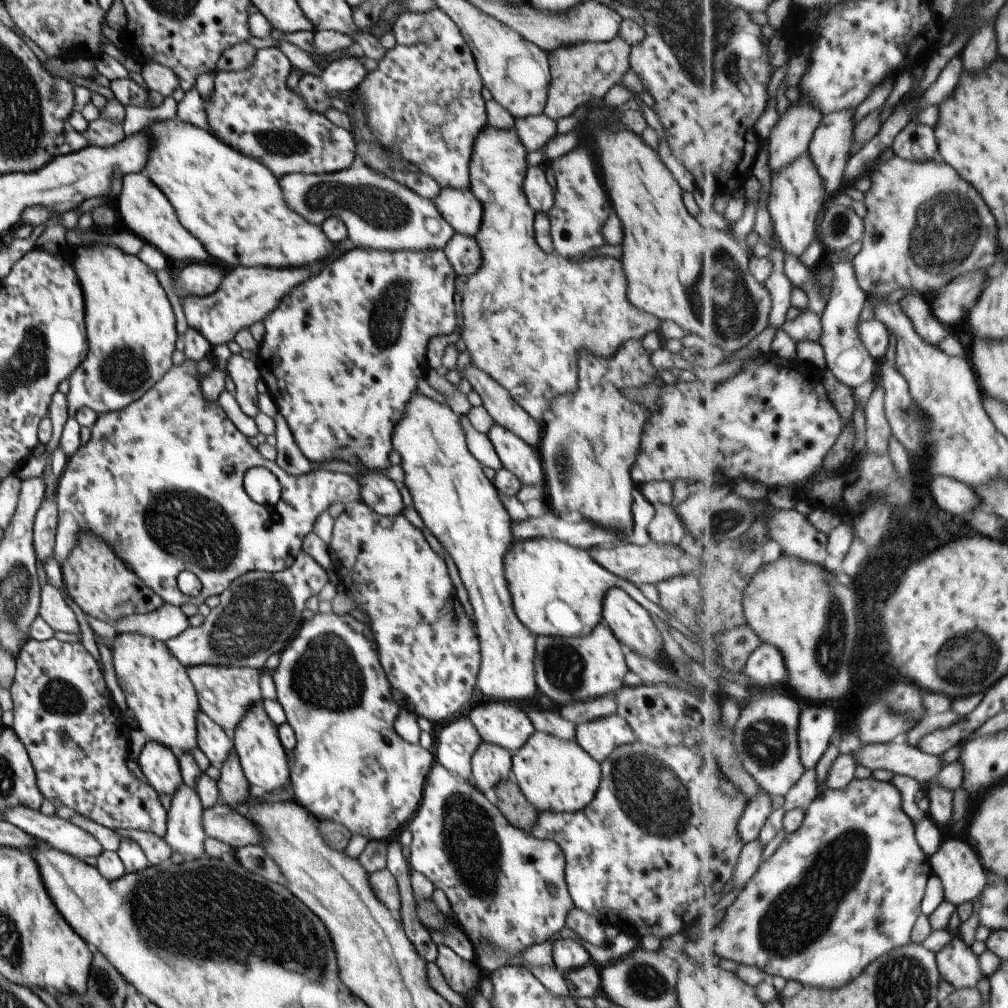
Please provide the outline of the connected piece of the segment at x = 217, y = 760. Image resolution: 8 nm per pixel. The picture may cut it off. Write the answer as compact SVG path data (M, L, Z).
M202 709L197 712L197 746L206 754L214 768L220 769L234 749L231 739L221 726L212 720Z

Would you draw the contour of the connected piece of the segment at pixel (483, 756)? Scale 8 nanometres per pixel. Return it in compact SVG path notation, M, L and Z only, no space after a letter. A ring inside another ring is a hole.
M481 742L481 745L475 750L471 758L471 773L476 780L475 787L484 794L491 794L493 788L499 784L500 781L512 777L512 752L507 748L496 746L489 742Z

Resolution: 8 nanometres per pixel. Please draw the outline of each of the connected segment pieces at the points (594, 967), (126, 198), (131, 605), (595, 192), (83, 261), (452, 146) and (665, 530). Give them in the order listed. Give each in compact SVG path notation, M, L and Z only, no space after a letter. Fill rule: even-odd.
M595 962L585 964L582 968L566 971L563 977L568 986L569 995L574 999L592 998L602 994L600 966Z
M144 172L128 173L123 176L122 189L115 200L115 207L122 228L160 249L171 264L173 262L212 262L202 243L180 224L166 195Z
M80 533L68 558L61 564L64 590L86 615L110 622L136 613L158 610L164 602L140 577L94 533Z
M576 148L548 164L553 170L556 184L554 204L547 212L554 250L568 259L583 260L584 254L606 244L601 230L612 210L604 184L598 178L598 166L586 148ZM578 257L581 259L577 260Z
M94 242L88 245L80 247L70 248L70 252L73 253L72 266L76 271L79 278L82 292L84 295L85 304L85 325L86 332L88 332L88 346L90 346L90 354L86 355L86 358L80 363L80 366L76 367L76 370L68 378L68 384L70 391L67 396L67 405L69 416L82 408L87 406L97 412L97 414L107 413L110 411L119 411L131 405L134 401L142 398L144 394L148 392L163 376L171 369L172 364L172 352L175 350L176 339L178 333L176 332L176 319L174 318L174 311L172 311L172 305L168 301L168 296L164 291L164 288L160 286L160 282L156 277L156 272L149 269L138 255L127 254L124 250L120 249L113 243L106 242Z
M438 7L424 12L400 13L393 22L391 32L397 45L386 51L377 68L368 71L356 88L367 114L368 126L377 141L411 162L415 169L434 178L441 187L469 189L472 149L476 137L488 122L482 97L483 82L474 55L456 23Z
M656 503L655 515L647 526L652 541L662 544L680 545L688 536L687 528L678 516L674 504Z

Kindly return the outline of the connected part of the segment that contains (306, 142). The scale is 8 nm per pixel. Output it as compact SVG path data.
M268 47L256 50L254 60L245 69L216 70L212 94L207 100L203 99L208 126L224 144L247 157L262 162L278 178L292 173L315 175L335 173L350 167L356 158L356 143L353 134L349 130L332 124L324 114L310 109L299 91L288 88L287 80L293 66L294 64L280 49Z

